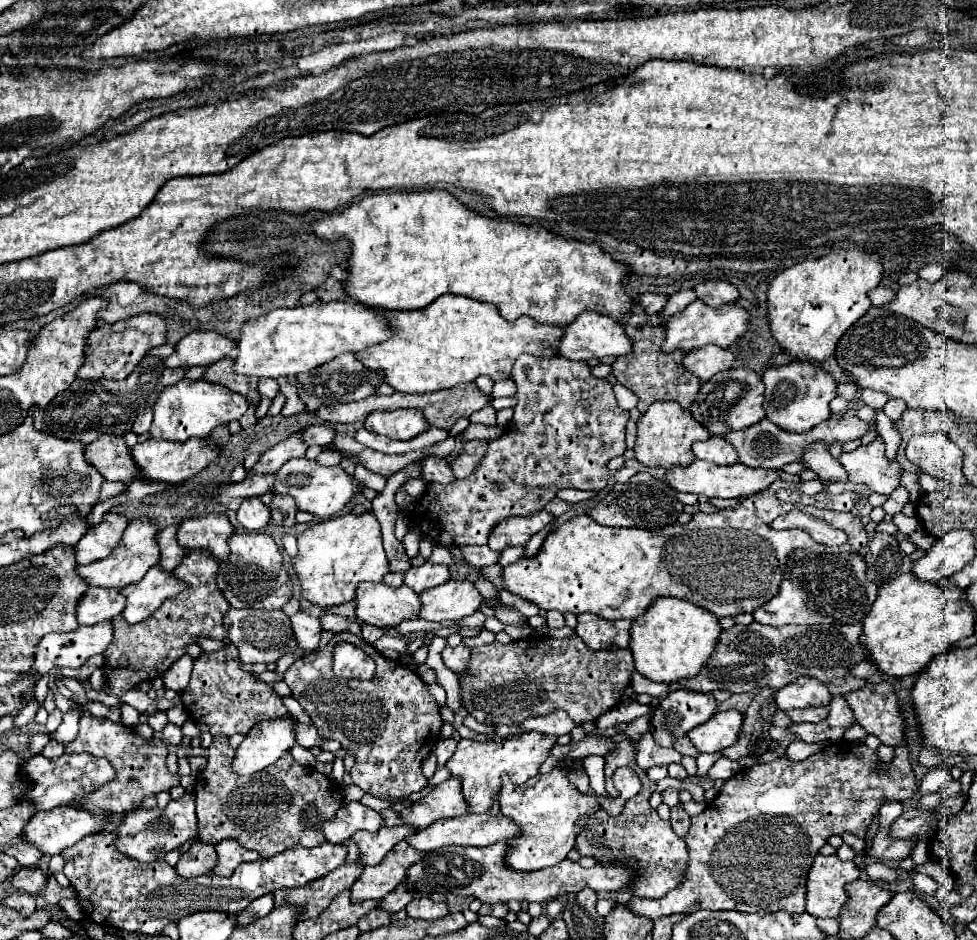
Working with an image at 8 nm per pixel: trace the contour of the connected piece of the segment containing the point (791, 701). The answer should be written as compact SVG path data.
M800 677L798 681L782 687L776 693L776 703L782 711L820 707L820 705L828 705L830 701L832 695L826 689L826 685L810 677Z

